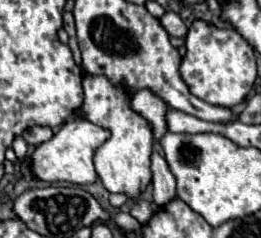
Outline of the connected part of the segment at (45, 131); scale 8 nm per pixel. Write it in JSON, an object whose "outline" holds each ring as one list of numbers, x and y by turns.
{"outline":[[34,126,34,128,28,128,22,138,30,144,30,146,40,146,42,142,48,142,50,138,54,136,54,132,50,128,42,128,42,126]]}

